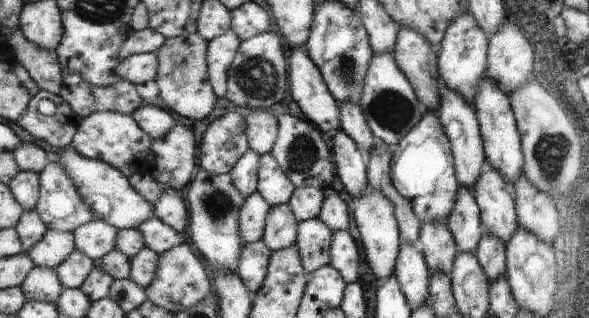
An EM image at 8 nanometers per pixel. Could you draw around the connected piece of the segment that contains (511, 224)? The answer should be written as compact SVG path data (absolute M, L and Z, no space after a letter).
M488 160L481 170L481 177L474 182L472 190L481 210L484 229L508 243L520 226L517 219L516 196L501 172Z

